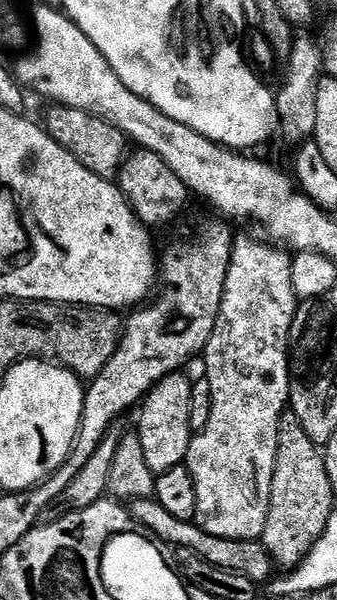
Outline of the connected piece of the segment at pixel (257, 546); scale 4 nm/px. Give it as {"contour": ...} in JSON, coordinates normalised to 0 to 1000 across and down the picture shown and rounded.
{"contour":[[[463,828],[392,832],[389,855],[398,872],[439,885],[469,905],[493,912],[513,910],[510,913],[564,917],[602,933],[614,933],[614,940],[638,940],[638,947],[662,947],[674,953],[733,960],[733,967],[766,973],[795,972],[813,955],[807,950],[816,950],[816,938],[810,928],[786,918],[783,902],[685,900],[662,893],[626,893],[626,887],[605,883],[582,868],[519,867],[519,860],[507,860],[507,853],[496,853],[496,847],[484,847],[484,840],[472,840]]]}

